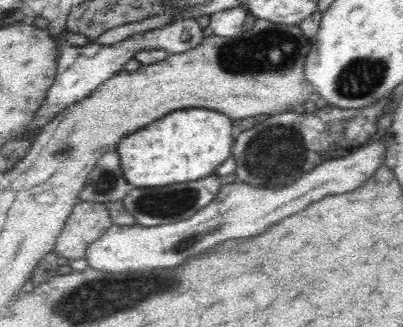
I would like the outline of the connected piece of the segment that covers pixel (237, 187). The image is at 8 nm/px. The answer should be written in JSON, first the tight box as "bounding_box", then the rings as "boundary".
{"bounding_box":[81,140,385,273],"boundary":[[[378,140],[371,145],[355,148],[347,156],[325,161],[298,177],[293,184],[285,184],[281,188],[257,188],[235,180],[222,185],[216,198],[187,220],[155,227],[139,224],[119,226],[113,223],[101,238],[85,248],[81,257],[91,269],[107,273],[151,272],[155,268],[173,268],[183,260],[199,256],[225,240],[257,236],[265,232],[269,224],[301,212],[325,196],[342,195],[359,188],[383,163],[383,155],[385,146]]]}

